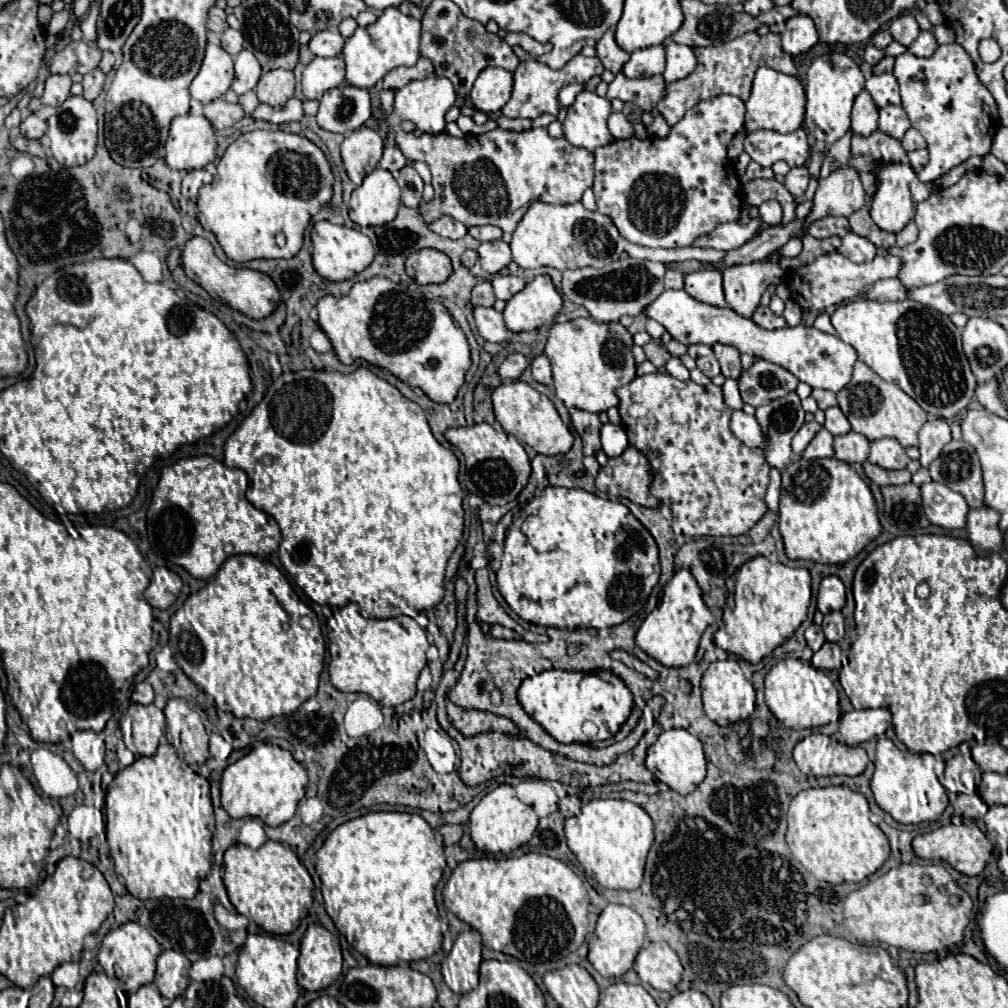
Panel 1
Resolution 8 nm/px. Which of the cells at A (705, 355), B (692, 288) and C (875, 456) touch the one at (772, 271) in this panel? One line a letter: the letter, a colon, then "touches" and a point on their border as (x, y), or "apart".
A: apart
B: touches (722, 289)
C: apart

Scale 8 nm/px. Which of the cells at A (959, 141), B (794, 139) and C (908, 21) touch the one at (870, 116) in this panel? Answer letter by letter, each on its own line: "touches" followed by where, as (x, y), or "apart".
A: apart
B: apart
C: apart

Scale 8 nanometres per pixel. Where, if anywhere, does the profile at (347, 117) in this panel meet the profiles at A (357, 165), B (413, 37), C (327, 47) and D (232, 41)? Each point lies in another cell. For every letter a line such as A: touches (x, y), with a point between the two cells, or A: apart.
A: touches (355, 129)
B: touches (355, 86)
C: apart
D: apart

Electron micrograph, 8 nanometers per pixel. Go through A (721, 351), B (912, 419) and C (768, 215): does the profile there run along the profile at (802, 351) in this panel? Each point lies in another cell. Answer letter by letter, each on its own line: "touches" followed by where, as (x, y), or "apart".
A: touches (727, 344)
B: touches (850, 379)
C: apart

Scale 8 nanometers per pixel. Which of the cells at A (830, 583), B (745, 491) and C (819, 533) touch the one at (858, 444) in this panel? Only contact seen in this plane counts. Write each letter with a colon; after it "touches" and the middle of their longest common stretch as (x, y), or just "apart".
A: apart
B: apart
C: touches (842, 460)

